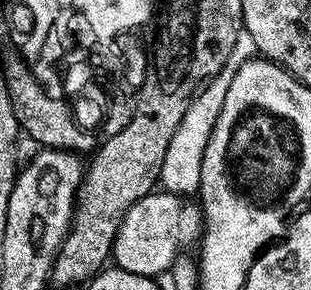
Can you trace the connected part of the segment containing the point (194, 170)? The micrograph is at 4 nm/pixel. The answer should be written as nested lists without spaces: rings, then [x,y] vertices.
[[[241,29],[231,56],[228,57],[227,64],[220,73],[213,78],[208,86],[194,98],[192,104],[184,113],[183,121],[176,129],[175,135],[171,138],[167,148],[167,153],[163,158],[163,168],[160,169],[160,185],[164,191],[182,196],[194,195],[201,186],[203,154],[206,151],[207,140],[214,130],[215,121],[222,111],[223,100],[226,99],[227,92],[231,88],[231,80],[234,79],[235,72],[248,60],[256,55],[257,45],[251,37],[251,32]]]

